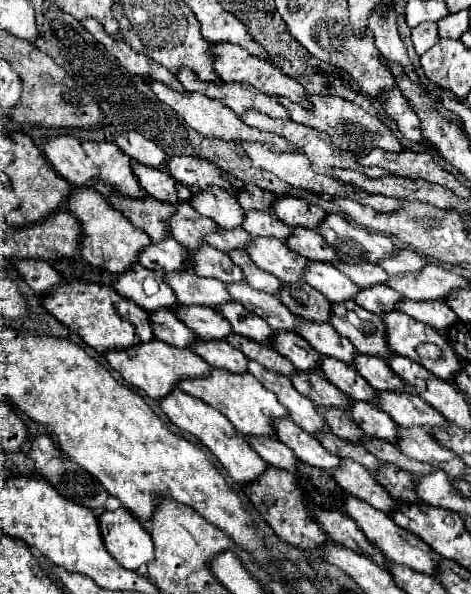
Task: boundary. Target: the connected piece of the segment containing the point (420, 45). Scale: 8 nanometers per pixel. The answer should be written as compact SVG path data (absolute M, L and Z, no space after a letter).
M423 22L419 26L415 26L411 30L411 40L413 40L413 46L417 50L417 54L425 54L425 50L429 50L437 40L437 24L435 22Z

